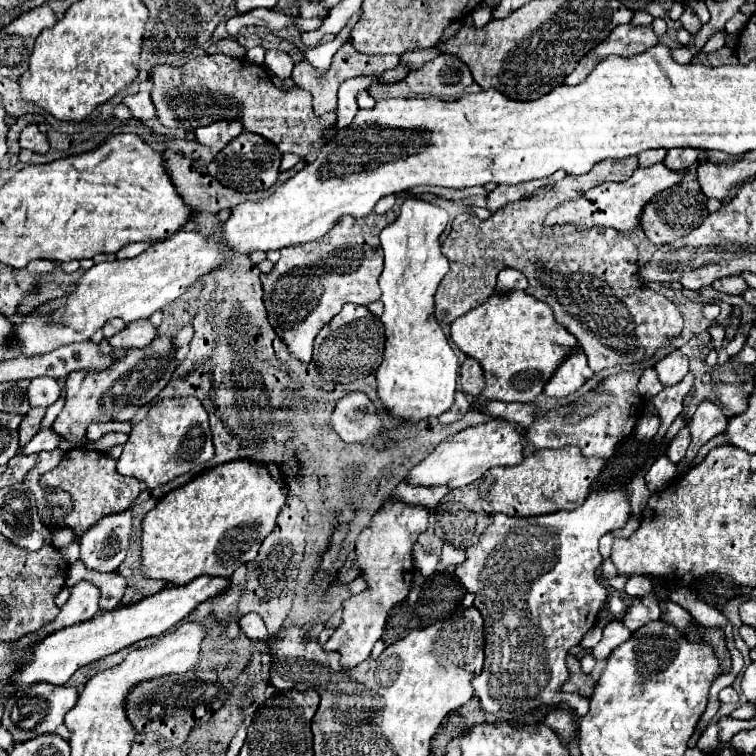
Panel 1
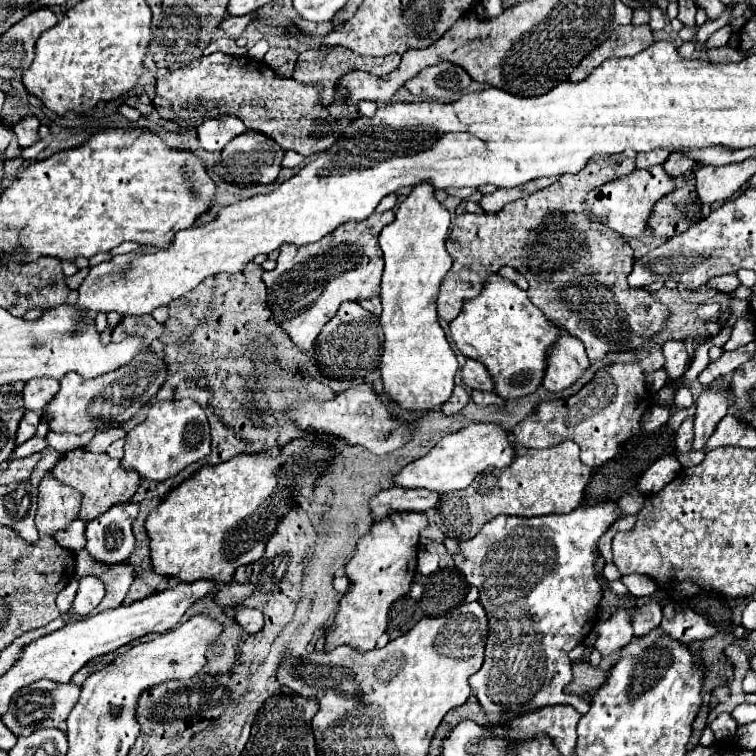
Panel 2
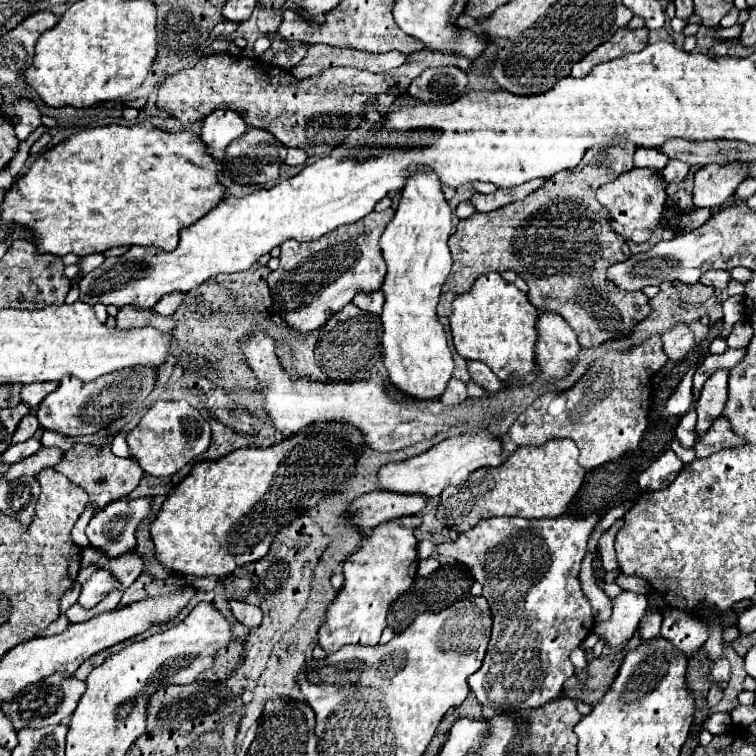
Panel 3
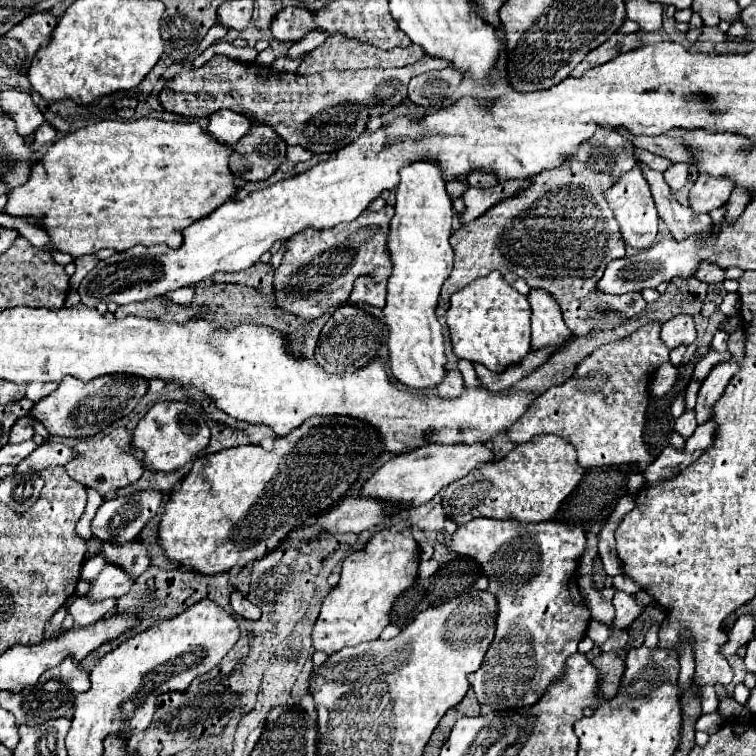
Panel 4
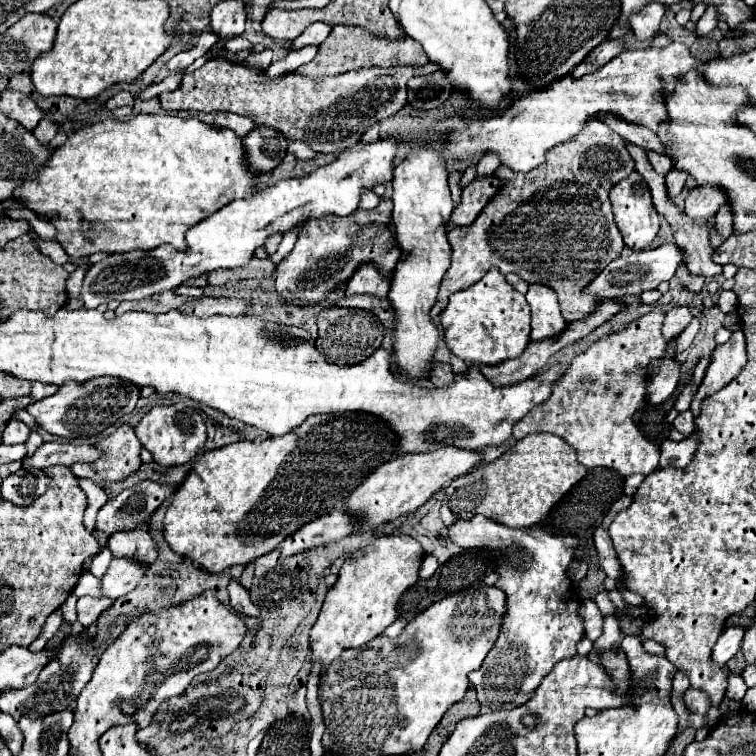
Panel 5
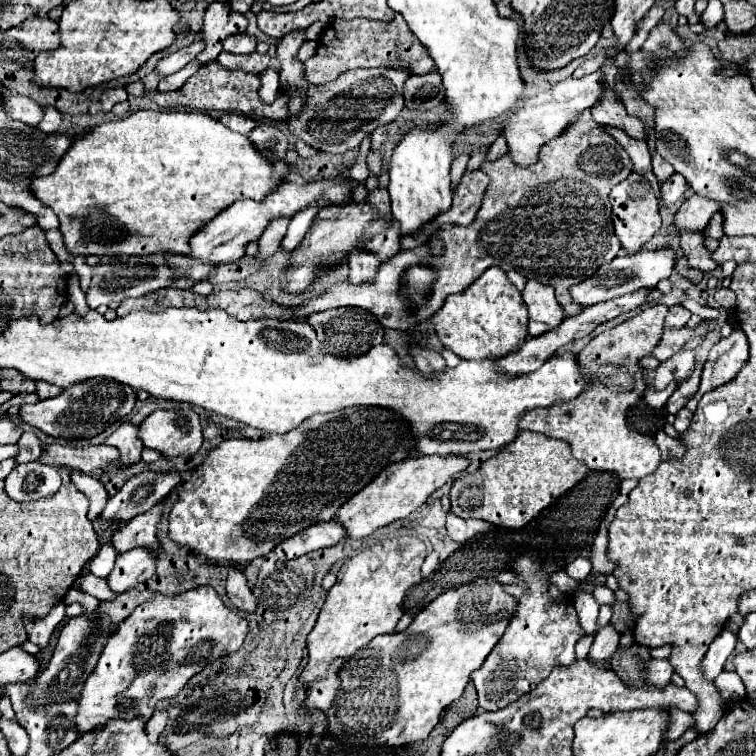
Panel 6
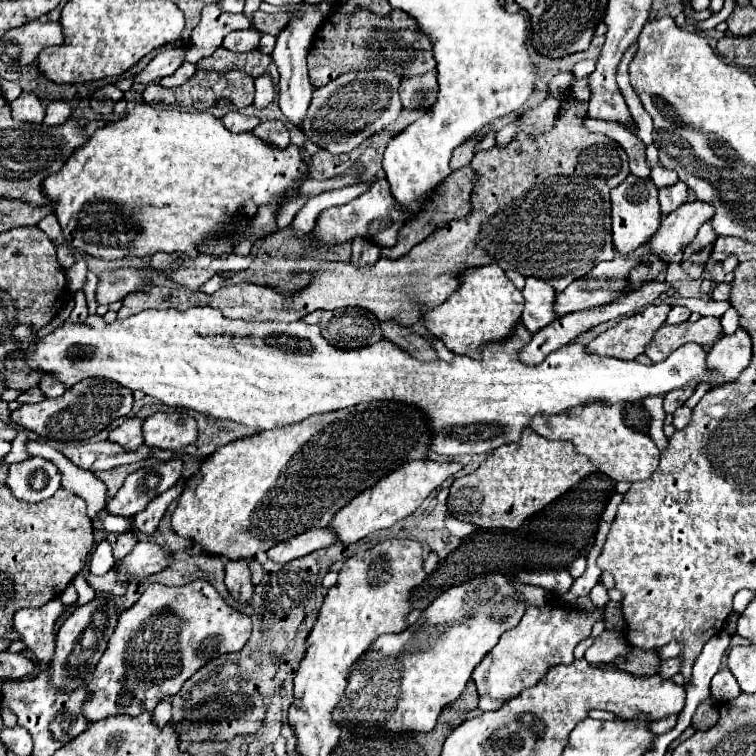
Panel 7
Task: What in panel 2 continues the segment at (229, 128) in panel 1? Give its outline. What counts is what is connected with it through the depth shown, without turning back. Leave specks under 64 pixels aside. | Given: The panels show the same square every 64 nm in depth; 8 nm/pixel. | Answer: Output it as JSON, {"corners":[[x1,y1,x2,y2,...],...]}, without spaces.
{"corners":[[216,116,216,118,204,120,198,126,198,140,204,150,214,152,214,150,222,150,234,136,238,136,242,132,246,132,246,126,239,118]]}

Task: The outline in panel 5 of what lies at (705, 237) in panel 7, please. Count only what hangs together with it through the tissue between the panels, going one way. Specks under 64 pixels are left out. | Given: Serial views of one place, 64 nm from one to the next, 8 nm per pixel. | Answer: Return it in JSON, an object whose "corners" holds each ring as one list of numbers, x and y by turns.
{"corners":[[724,204,720,208,720,212,714,216,714,228,722,238,728,238,730,232,732,232,732,220,728,220,730,218,730,210,728,208,730,208,730,204]]}

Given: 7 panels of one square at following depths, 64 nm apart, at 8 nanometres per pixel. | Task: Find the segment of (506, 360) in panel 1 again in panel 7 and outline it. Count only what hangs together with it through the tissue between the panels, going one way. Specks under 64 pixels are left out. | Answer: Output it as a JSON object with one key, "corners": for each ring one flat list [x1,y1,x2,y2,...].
{"corners":[[488,264,482,268,466,268,466,272,462,272,458,278,458,288,450,294,450,298,438,308,426,312,422,318,428,332,440,338,450,352,474,356,482,344,504,340,520,320,522,308,524,298,520,290,516,290,498,264]]}

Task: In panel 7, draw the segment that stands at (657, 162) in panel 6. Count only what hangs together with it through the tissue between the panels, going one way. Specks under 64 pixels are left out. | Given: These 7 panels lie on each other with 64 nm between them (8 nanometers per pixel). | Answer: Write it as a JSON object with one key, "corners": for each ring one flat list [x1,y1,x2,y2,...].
{"corners":[[658,164,658,166,652,168,650,178,652,178,652,182,654,182,658,188,664,188,664,186,670,186,670,184,676,184,676,182,678,182,678,176,676,176,672,170,664,168,662,164]]}

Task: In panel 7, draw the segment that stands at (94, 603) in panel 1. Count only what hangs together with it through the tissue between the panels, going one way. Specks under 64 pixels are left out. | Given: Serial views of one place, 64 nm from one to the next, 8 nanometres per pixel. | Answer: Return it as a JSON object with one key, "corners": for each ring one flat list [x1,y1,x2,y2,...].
{"corners":[[138,542,134,550,124,560,120,560,118,580,144,578,148,574,162,572,162,568,168,568,174,558,176,552,170,552,156,542]]}

